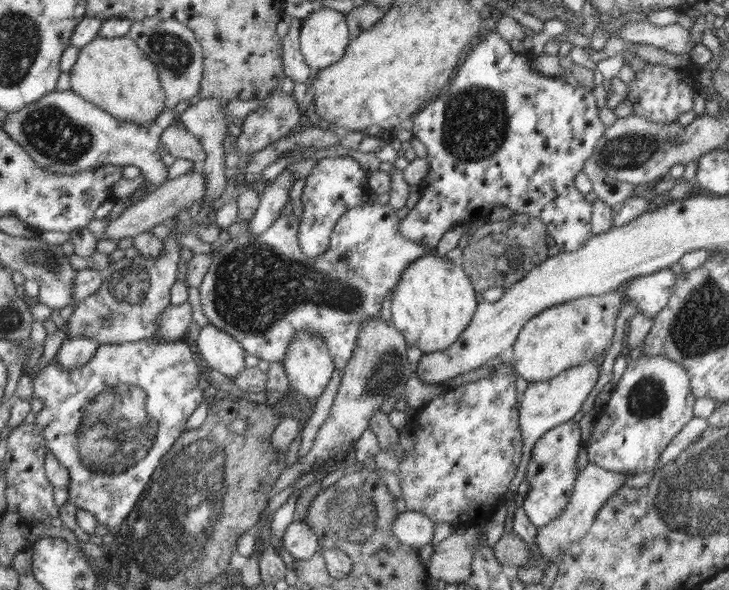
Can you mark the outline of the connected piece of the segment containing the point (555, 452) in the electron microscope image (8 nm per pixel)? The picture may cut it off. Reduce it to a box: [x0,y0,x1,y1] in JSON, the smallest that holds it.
[522,420,582,529]

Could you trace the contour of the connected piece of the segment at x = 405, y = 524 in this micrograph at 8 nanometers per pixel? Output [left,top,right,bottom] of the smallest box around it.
[392,510,441,550]

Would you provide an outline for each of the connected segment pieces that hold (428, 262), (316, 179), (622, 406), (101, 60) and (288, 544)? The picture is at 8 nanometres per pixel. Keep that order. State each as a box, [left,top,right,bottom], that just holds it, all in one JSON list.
[[390,254,477,353],[297,157,369,258],[586,356,695,474],[70,37,165,126],[283,519,320,561]]

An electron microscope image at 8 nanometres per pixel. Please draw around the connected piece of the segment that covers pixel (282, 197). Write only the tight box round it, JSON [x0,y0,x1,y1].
[247,171,294,234]

